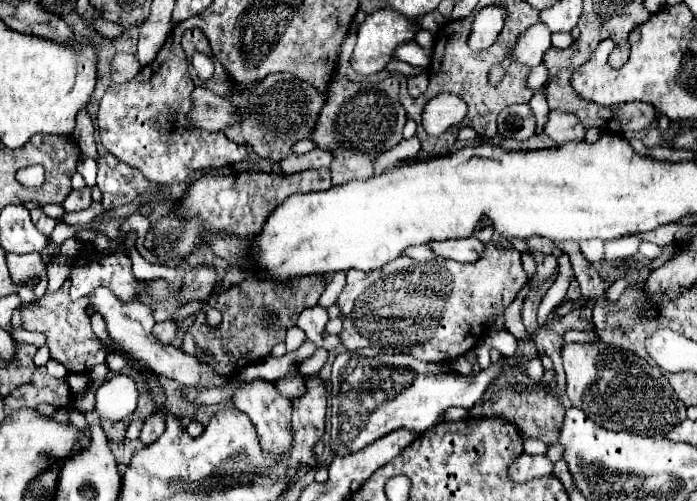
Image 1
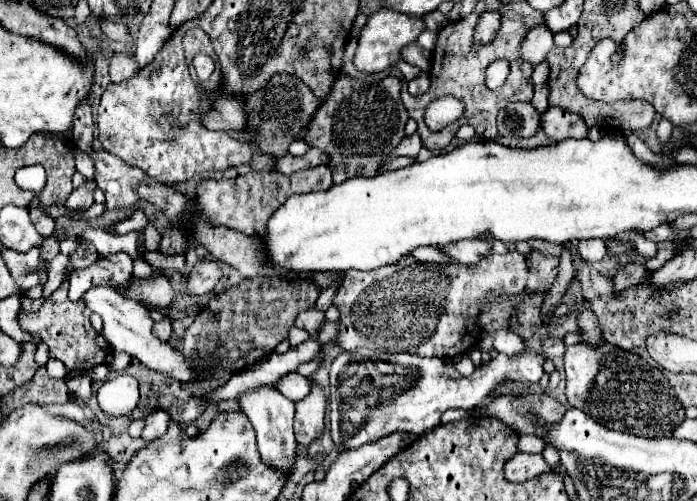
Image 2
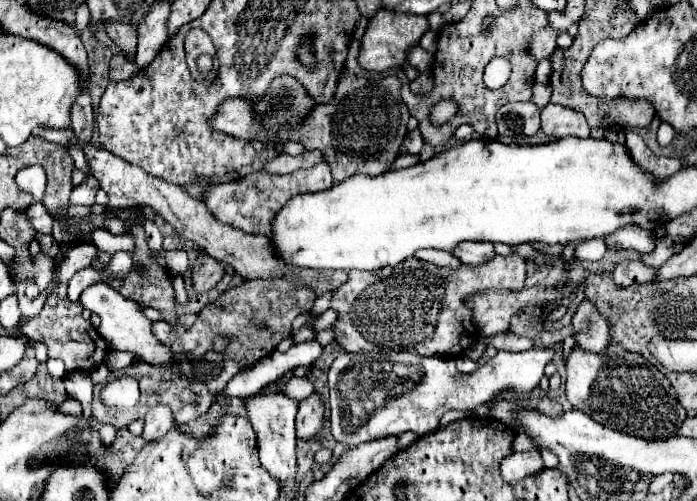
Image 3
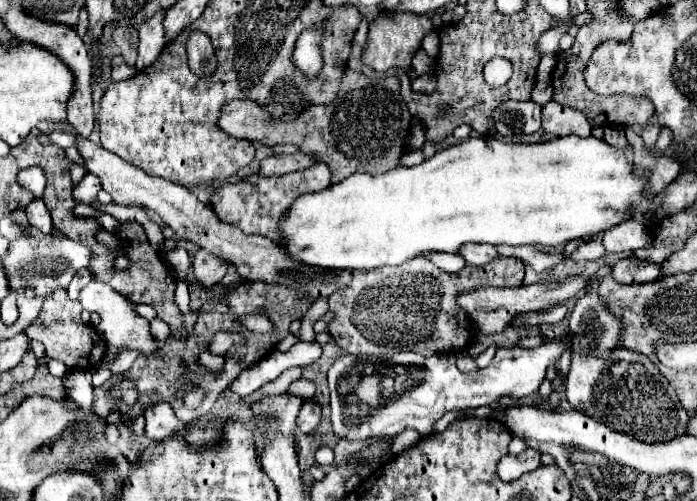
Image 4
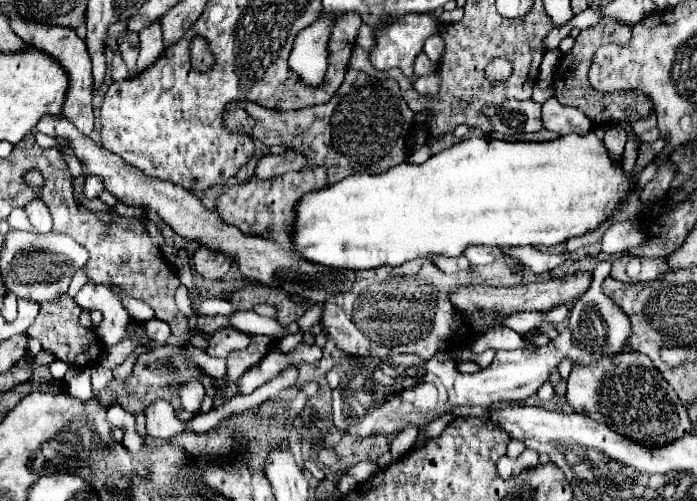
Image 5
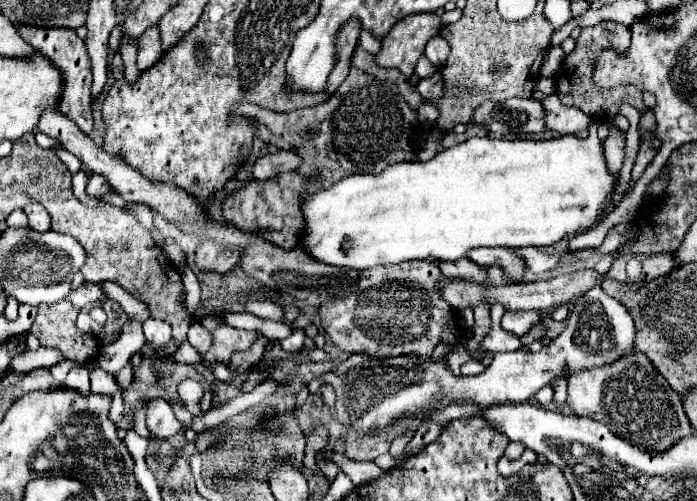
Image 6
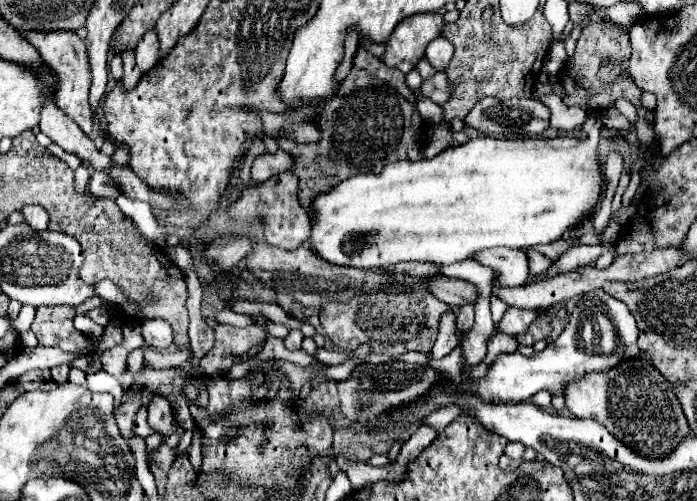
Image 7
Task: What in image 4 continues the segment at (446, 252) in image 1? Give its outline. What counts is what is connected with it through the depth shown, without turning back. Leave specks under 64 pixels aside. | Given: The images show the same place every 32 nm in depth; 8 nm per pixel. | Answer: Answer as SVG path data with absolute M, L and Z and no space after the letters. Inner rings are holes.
M464 244L458 250L458 256L462 256L470 266L482 266L492 262L498 256L498 252L492 244Z

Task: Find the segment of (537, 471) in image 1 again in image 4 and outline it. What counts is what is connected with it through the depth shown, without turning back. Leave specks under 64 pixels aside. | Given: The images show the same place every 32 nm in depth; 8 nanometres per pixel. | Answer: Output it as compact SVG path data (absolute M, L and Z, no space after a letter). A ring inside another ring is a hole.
M528 448L526 452L522 452L518 456L504 456L498 462L498 474L504 482L512 482L512 480L518 480L522 474L536 470L538 466L542 466L540 452Z

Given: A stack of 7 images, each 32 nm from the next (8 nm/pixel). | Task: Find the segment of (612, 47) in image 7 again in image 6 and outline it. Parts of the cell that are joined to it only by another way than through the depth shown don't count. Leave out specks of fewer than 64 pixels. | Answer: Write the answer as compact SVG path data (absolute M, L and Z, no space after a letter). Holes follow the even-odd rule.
M604 20L592 28L584 28L576 40L576 48L564 58L558 74L556 74L556 94L562 104L566 106L576 106L588 116L596 116L600 122L608 120L608 116L618 116L620 114L620 104L628 102L632 104L640 114L648 110L646 104L642 104L642 92L638 88L612 88L612 92L600 92L592 84L592 68L594 60L600 52L600 48L616 48L618 52L626 52L630 46L630 28Z

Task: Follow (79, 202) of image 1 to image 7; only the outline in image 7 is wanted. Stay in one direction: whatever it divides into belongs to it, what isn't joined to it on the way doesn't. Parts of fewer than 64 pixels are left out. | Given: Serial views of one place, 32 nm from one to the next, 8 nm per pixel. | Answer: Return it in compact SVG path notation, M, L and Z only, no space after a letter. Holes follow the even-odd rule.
M94 172L88 184L90 194L102 194L108 198L116 198L120 192L116 192L116 188L112 188L112 184L108 184L108 176L104 176L104 172Z

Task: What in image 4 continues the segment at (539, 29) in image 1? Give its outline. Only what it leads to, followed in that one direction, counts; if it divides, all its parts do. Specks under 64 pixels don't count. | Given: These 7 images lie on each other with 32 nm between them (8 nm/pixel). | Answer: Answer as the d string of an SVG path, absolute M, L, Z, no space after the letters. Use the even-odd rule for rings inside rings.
M548 28L546 32L540 34L540 38L536 40L536 50L540 56L546 56L546 54L552 54L552 52L558 52L558 40L560 36L568 32L568 28Z

